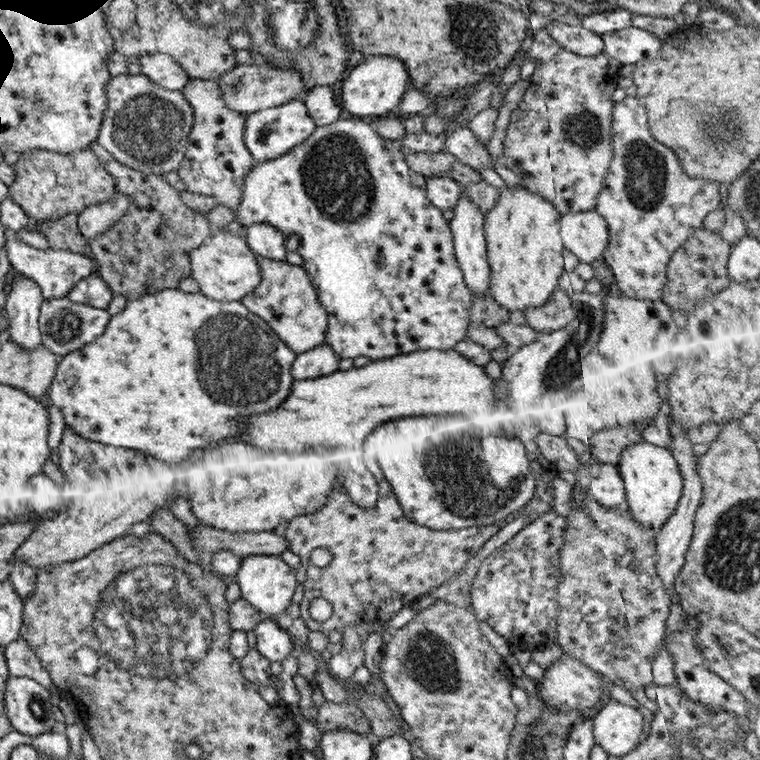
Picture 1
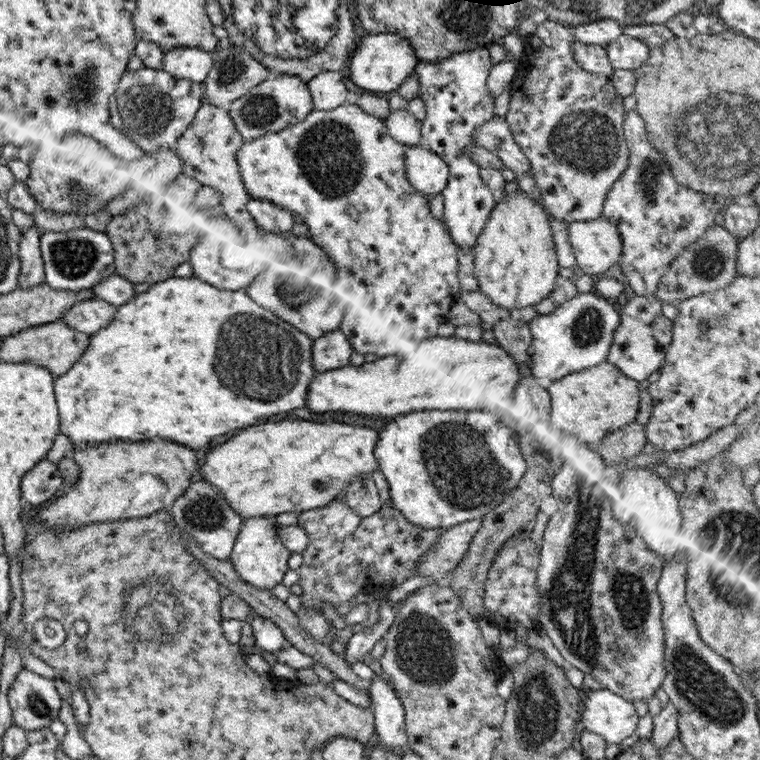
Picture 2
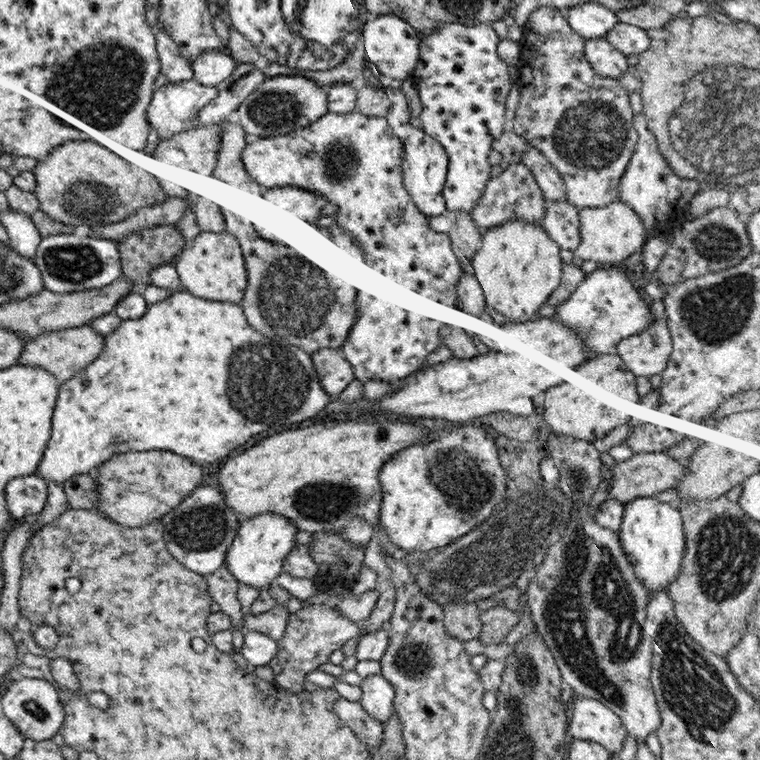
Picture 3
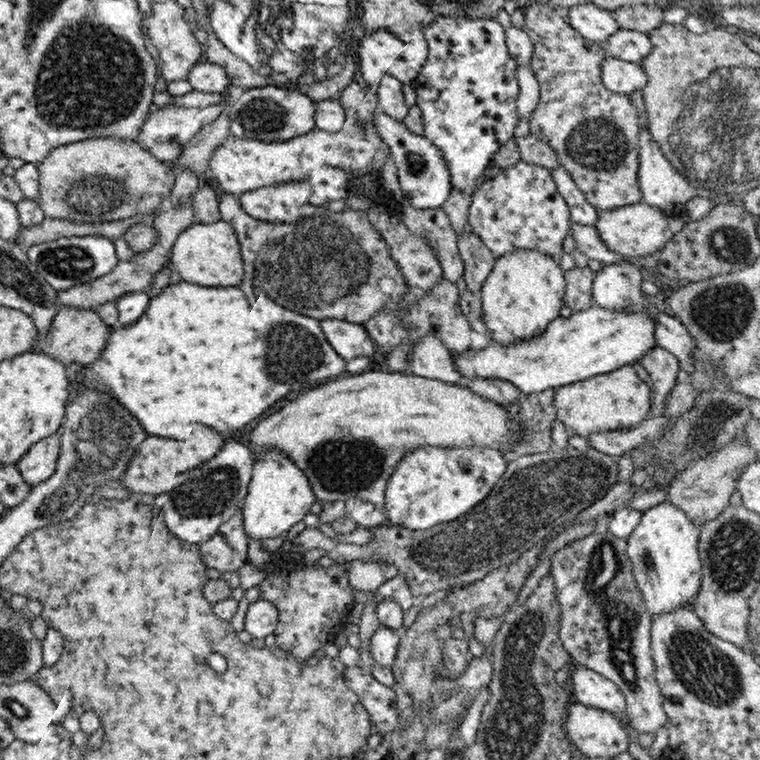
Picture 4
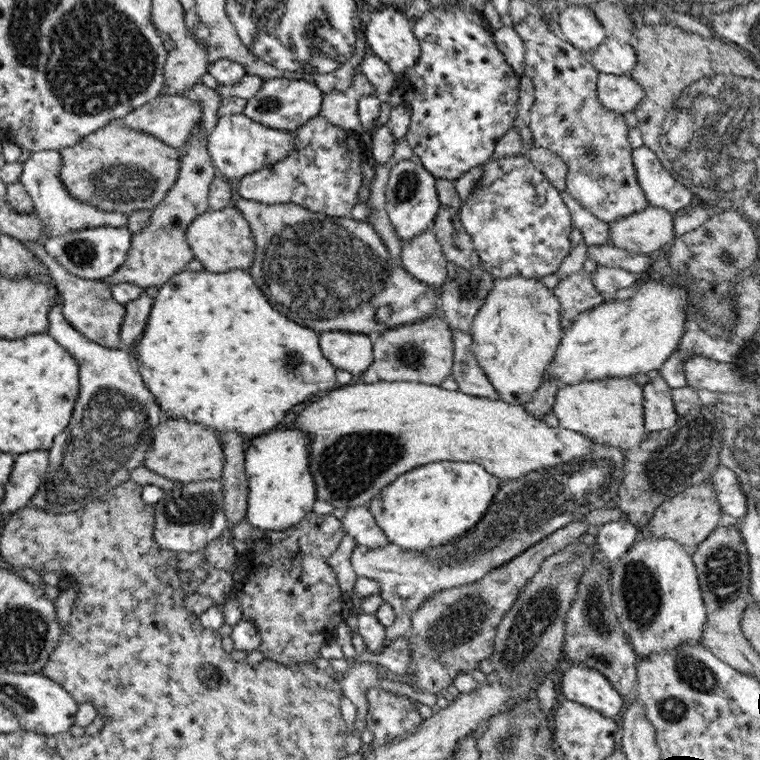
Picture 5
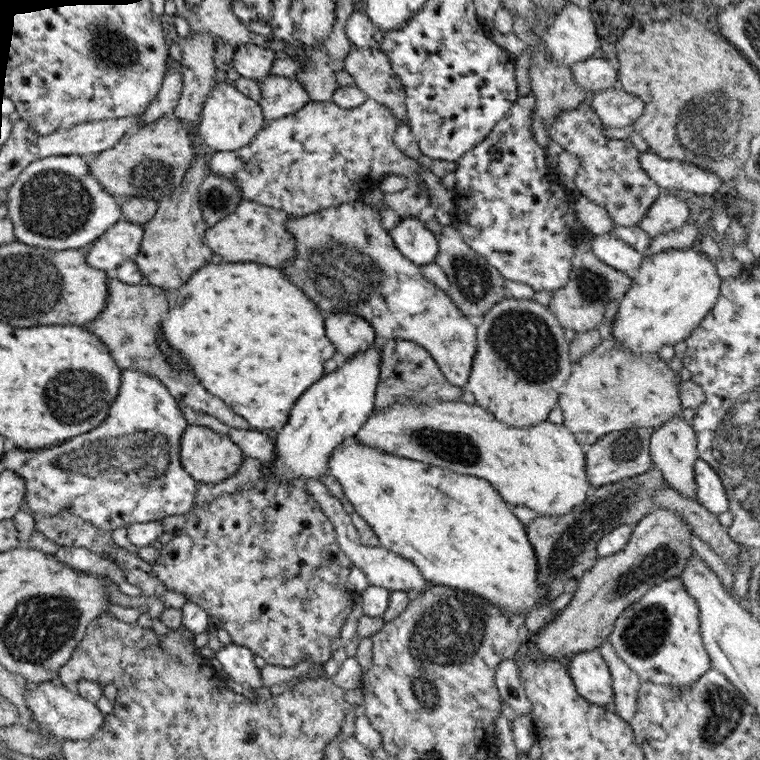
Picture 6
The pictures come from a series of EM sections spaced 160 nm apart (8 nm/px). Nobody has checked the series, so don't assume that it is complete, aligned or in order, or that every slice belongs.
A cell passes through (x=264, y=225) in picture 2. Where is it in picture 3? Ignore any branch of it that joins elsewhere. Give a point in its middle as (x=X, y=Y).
(x=288, y=204)

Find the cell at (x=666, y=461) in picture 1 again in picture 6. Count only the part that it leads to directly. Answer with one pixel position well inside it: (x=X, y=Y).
(x=658, y=637)

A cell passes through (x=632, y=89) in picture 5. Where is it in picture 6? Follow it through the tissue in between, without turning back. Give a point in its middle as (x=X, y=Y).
(x=614, y=107)

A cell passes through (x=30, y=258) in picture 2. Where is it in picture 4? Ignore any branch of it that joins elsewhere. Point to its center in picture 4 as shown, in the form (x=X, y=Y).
(x=0, y=217)

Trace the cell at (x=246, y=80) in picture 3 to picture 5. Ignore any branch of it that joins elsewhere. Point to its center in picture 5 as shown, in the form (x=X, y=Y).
(x=170, y=118)

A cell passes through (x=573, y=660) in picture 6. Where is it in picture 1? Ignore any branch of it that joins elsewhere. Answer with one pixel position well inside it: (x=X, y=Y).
(x=617, y=727)

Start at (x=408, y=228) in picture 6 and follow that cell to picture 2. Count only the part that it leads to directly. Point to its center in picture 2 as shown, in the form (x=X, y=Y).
(x=427, y=173)

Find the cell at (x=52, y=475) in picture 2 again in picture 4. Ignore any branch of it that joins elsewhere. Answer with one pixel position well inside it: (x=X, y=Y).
(x=5, y=485)

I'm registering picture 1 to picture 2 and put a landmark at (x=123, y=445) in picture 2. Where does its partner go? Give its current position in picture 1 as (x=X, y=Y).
(x=115, y=456)

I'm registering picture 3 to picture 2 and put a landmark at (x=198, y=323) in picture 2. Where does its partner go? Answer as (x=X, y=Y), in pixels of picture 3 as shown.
(x=192, y=340)

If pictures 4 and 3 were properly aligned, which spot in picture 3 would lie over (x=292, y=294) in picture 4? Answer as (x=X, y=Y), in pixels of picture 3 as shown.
(x=284, y=326)

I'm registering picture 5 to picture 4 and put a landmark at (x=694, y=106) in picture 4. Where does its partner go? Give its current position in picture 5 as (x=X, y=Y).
(x=688, y=116)

